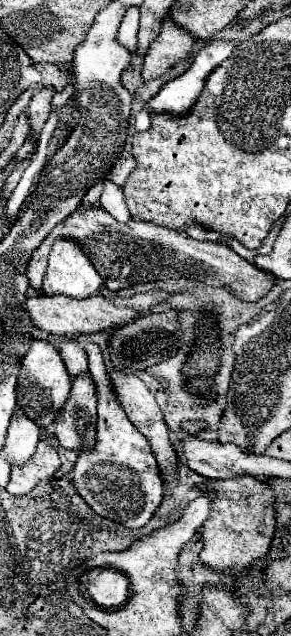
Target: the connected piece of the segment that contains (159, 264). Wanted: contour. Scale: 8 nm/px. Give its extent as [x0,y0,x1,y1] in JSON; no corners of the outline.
[27,207,275,303]

